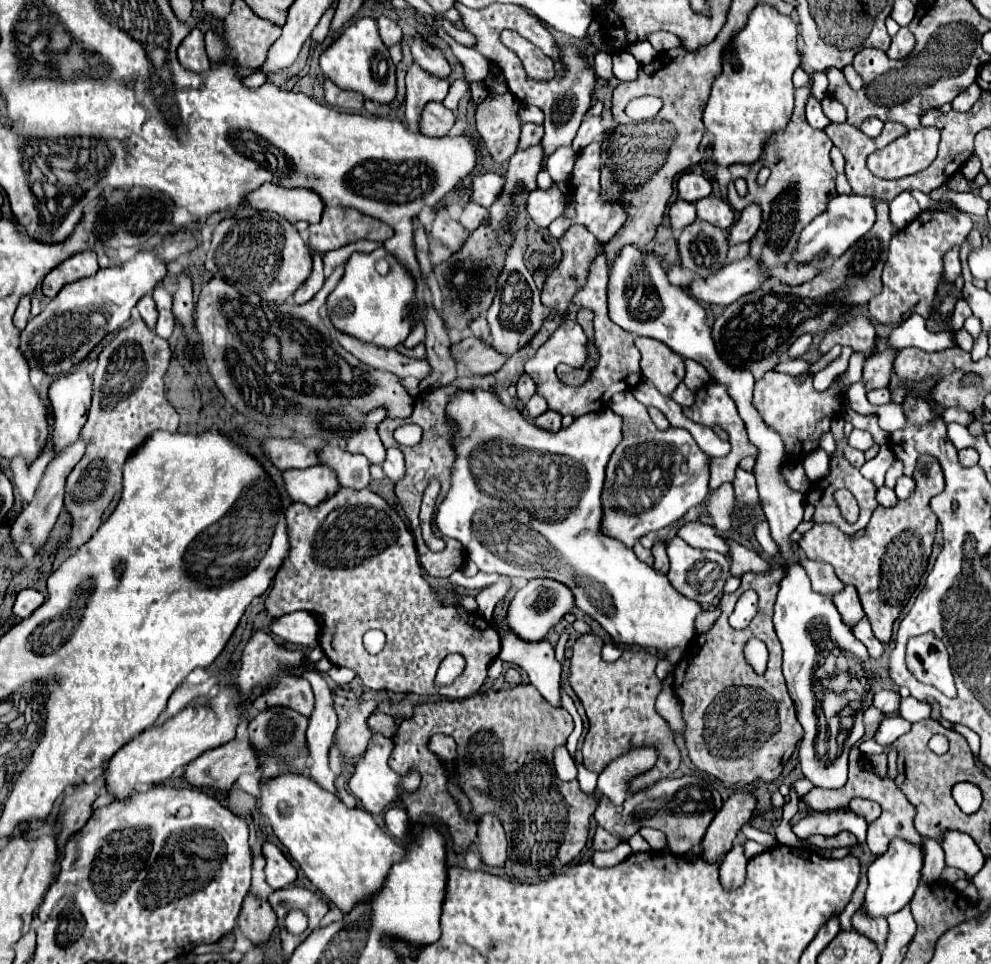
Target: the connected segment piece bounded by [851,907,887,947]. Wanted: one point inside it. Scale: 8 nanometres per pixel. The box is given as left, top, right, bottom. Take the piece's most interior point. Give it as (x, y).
(876, 929)

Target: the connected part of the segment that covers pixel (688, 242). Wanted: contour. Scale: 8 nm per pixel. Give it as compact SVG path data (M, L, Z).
M695 219L679 235L681 265L701 279L707 279L711 273L725 267L727 249L727 233L701 219Z

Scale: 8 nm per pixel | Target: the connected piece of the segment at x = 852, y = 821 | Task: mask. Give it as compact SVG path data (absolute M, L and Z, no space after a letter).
M843 809L843 811L831 811L831 813L811 813L793 825L793 833L799 839L807 839L811 835L833 837L833 835L839 835L841 831L849 831L859 839L859 843L865 843L867 821L863 815Z

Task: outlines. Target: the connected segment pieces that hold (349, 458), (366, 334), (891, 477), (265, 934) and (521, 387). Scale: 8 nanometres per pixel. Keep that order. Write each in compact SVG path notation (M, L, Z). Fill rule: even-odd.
M325 445L321 451L323 451L323 463L321 465L331 467L337 473L343 487L349 487L349 489L369 487L371 475L369 475L367 457L345 453L333 445Z
M375 249L371 253L353 253L349 257L349 261L345 263L343 279L327 299L327 315L339 331L353 335L365 343L375 343L379 347L391 349L409 337L415 325L411 317L415 303L417 297L413 275L389 251ZM379 259L387 259L391 265L391 271L385 277L375 271L375 263Z
M893 461L893 465L887 469L887 475L885 475L885 485L887 487L895 487L895 481L903 475L903 463L899 461Z
M247 893L243 901L243 909L239 913L239 925L243 935L253 945L265 945L275 927L275 911L265 899Z
M523 373L523 375L519 377L519 381L517 381L517 397L519 397L523 403L527 403L527 401L535 395L535 389L537 389L535 381L533 381L527 373Z

